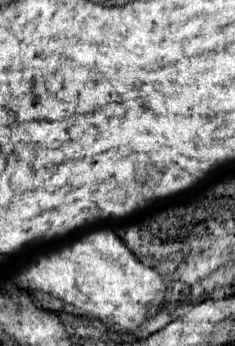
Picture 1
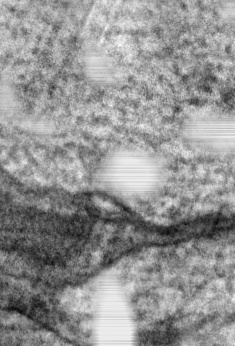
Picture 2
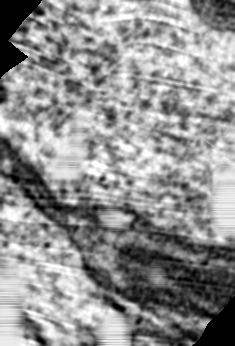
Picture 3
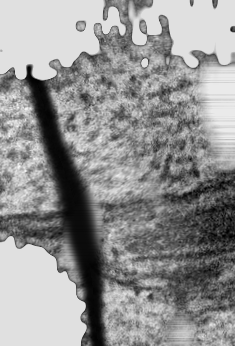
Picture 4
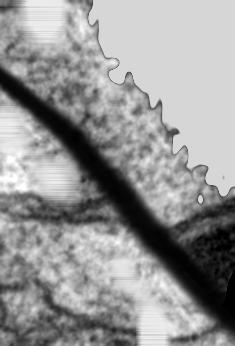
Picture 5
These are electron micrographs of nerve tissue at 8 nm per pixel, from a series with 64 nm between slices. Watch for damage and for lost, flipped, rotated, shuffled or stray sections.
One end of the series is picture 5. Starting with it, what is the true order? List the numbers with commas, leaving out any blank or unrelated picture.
5, 4, 3, 2, 1

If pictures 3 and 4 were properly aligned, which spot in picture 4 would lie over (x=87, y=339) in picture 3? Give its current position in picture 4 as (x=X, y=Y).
(x=147, y=331)

